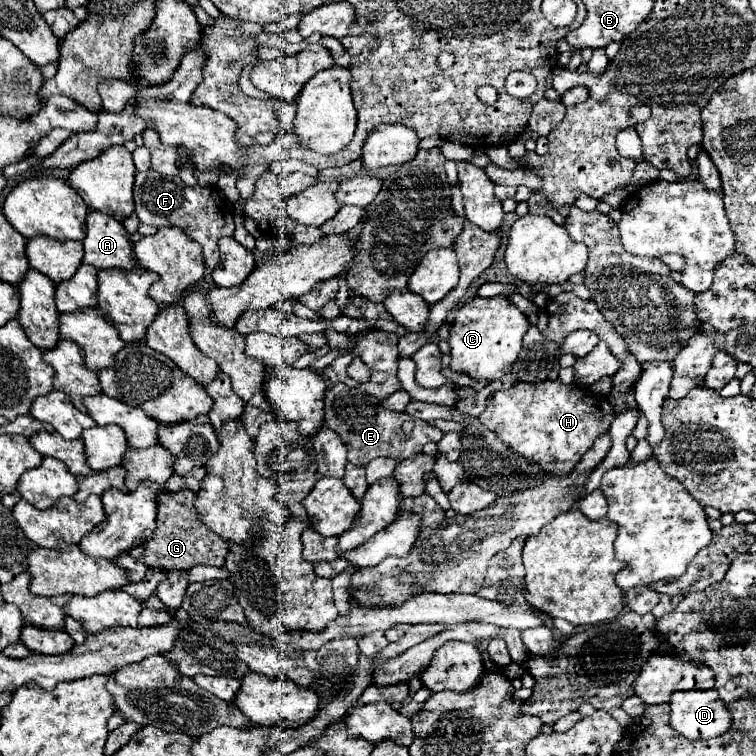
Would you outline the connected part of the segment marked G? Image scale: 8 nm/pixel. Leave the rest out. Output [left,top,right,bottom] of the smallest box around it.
[142,489,228,569]

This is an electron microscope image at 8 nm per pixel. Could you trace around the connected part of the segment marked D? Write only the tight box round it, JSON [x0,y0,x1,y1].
[670,689,730,739]

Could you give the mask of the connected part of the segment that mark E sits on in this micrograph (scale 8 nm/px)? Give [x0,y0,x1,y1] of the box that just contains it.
[324,383,442,465]

